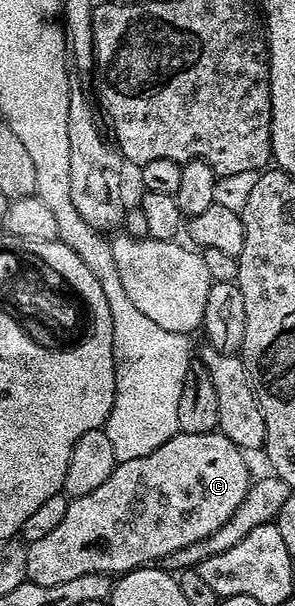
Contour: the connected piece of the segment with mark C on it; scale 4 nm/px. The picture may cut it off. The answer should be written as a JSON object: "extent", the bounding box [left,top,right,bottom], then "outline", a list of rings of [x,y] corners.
{"extent":[26,431,252,587],"outline":[[[179,431],[147,457],[119,461],[112,475],[108,475],[107,481],[100,483],[92,495],[80,495],[70,501],[63,521],[50,534],[26,545],[26,580],[40,583],[40,587],[52,587],[89,573],[121,575],[130,569],[161,562],[169,553],[180,551],[180,547],[188,547],[188,543],[196,543],[212,535],[212,531],[224,527],[224,523],[232,519],[236,507],[240,507],[251,487],[252,476],[246,466],[246,457],[247,454],[223,433]]]}

